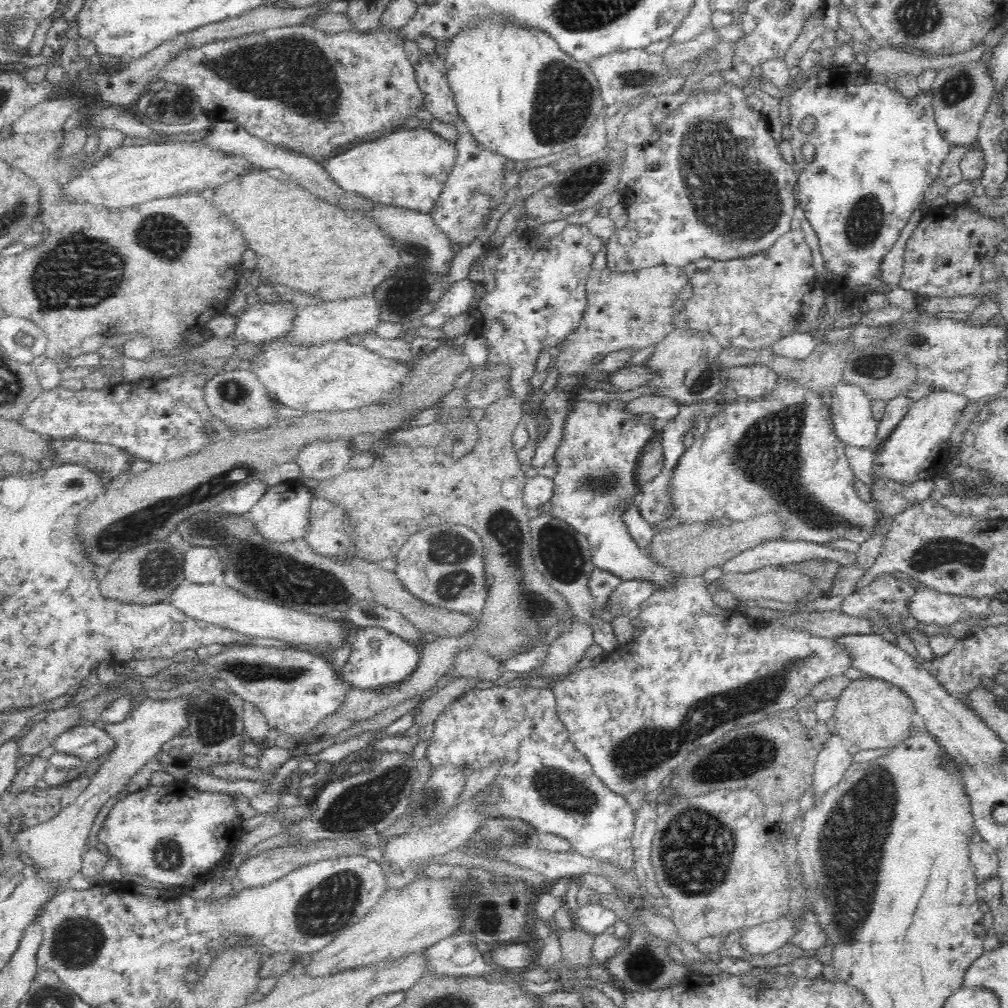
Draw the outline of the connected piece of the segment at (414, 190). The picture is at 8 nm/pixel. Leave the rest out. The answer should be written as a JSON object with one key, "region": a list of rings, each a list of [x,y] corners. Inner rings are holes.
{"region":[[[414,122],[341,154],[322,160],[322,165],[344,190],[378,200],[382,206],[393,205],[429,213],[444,190],[456,162],[457,148],[427,126],[417,128],[417,122]]]}

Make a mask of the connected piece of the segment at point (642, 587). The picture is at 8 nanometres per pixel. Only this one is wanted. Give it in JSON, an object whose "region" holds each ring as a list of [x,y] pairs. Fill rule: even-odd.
{"region":[[[650,579],[622,581],[607,599],[610,607],[618,614],[638,608],[639,604],[656,592],[656,583]]]}

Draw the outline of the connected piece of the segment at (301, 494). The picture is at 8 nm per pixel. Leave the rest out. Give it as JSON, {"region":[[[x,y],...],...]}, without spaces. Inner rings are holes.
{"region":[[[300,479],[268,487],[266,494],[249,510],[256,532],[268,543],[288,545],[308,534],[307,512],[313,492]]]}

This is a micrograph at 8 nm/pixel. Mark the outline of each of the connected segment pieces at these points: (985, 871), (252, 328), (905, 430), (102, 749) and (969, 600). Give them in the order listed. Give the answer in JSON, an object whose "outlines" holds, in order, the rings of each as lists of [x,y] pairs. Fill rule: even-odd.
{"outlines":[[[[979,834],[970,838],[970,861],[976,874],[977,885],[999,877],[998,855]]],[[[256,302],[248,306],[230,334],[230,340],[238,344],[262,344],[268,341],[286,337],[294,328],[294,320],[299,314],[299,308],[292,302]]],[[[942,390],[913,402],[899,428],[896,428],[892,437],[884,444],[885,450],[878,457],[874,457],[872,478],[874,475],[884,475],[896,481],[918,484],[919,480],[944,474],[955,453],[949,439],[968,404],[969,399],[964,393]]],[[[95,725],[74,726],[72,730],[60,734],[51,746],[56,753],[74,755],[80,757],[84,764],[90,764],[112,754],[116,739]]],[[[921,585],[907,600],[907,613],[920,624],[951,625],[967,616],[989,610],[991,598],[956,596]]]]}

